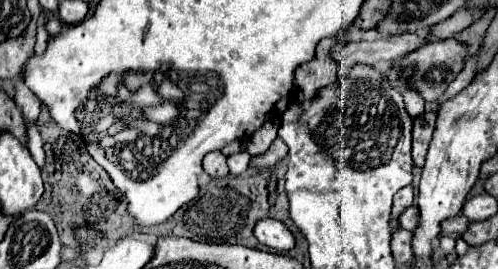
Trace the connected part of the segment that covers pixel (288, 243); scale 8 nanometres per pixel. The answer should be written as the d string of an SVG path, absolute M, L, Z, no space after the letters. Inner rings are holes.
M259 219L253 227L253 233L263 245L277 251L289 251L295 245L291 231L277 219Z

